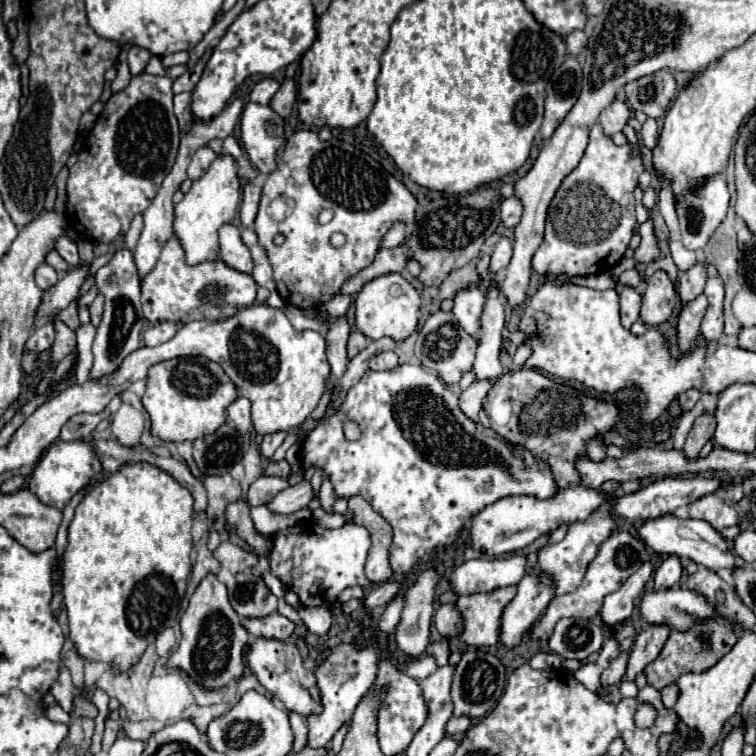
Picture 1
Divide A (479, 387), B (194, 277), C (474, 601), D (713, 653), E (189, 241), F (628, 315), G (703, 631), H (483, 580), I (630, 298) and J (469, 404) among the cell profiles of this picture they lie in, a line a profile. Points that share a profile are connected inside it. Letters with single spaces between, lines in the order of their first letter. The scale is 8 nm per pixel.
A J
B
C
D G
E
F I
H

